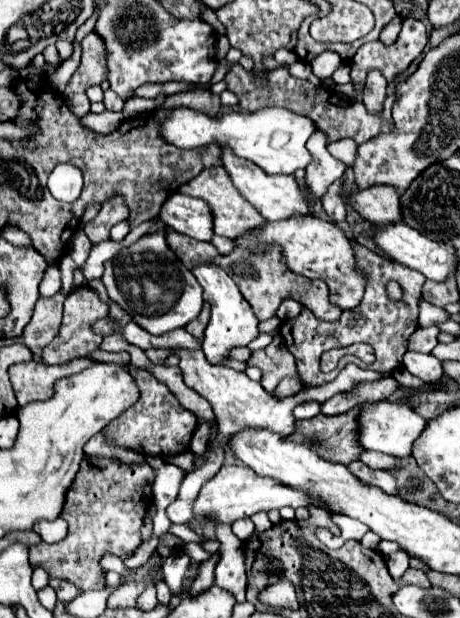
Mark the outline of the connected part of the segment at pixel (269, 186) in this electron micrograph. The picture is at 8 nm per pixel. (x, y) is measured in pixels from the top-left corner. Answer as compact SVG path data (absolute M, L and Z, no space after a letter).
M220 148L220 160L226 172L230 174L236 190L266 218L266 220L284 220L286 216L292 214L310 214L310 204L306 200L306 194L300 192L294 176L276 176L276 174L266 174L262 168L252 164L252 160L236 156L230 148Z

